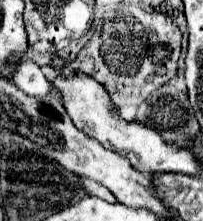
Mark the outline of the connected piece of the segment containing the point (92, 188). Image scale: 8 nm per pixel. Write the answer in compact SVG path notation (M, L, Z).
M83 180L83 186L85 186L85 190L87 190L87 194L91 194L91 196L99 196L99 198L103 198L105 202L117 202L117 198L103 186L103 184L99 184L99 182L95 182L95 180Z

